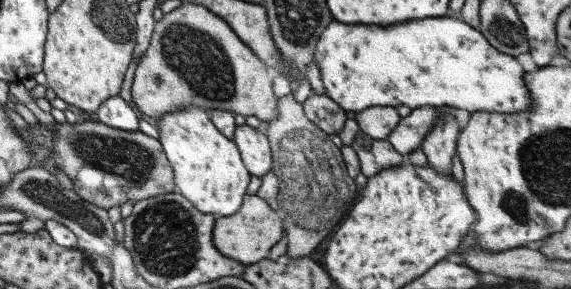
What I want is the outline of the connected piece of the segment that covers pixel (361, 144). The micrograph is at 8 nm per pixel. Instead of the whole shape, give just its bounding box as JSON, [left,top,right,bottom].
[352,132,406,180]

